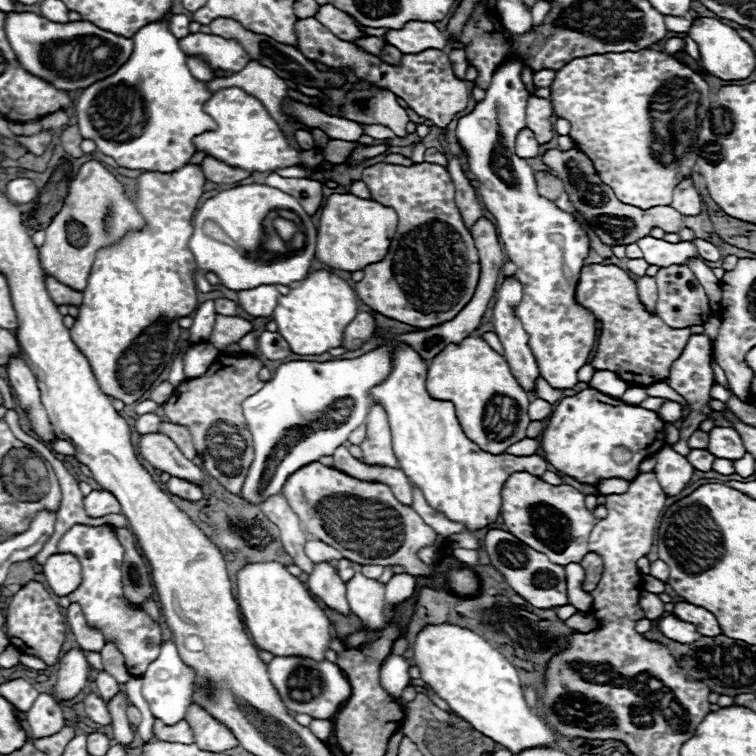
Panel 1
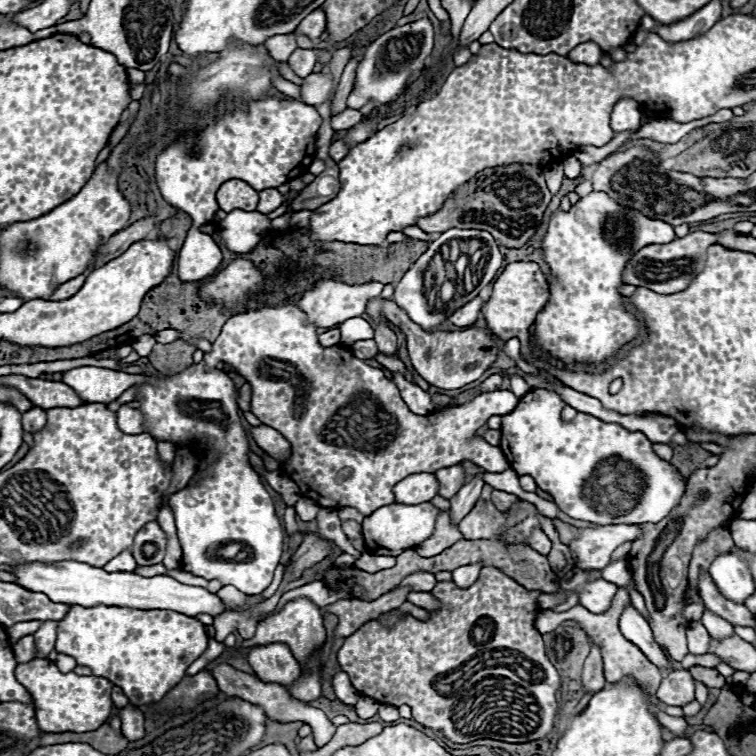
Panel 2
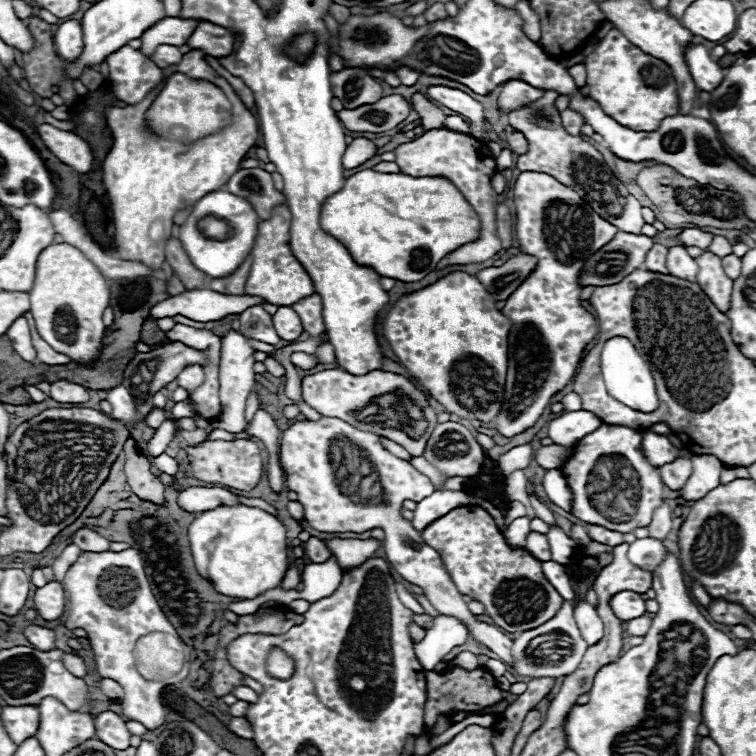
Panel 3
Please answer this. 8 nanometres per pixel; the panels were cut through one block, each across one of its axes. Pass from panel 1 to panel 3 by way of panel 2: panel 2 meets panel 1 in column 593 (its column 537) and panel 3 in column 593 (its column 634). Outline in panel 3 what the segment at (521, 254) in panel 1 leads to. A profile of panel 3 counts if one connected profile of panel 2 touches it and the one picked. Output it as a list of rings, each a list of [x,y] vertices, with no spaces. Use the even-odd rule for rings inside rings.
[[[522,172],[518,176],[514,184],[514,206],[518,218],[516,238],[520,242],[520,250],[536,256],[538,266],[510,294],[506,306],[502,308],[502,314],[512,322],[512,330],[508,336],[510,352],[508,352],[508,372],[504,384],[506,402],[502,402],[502,412],[498,412],[498,416],[494,418],[494,426],[506,438],[512,438],[532,428],[536,420],[542,416],[544,408],[550,404],[550,398],[556,392],[560,392],[568,382],[572,382],[586,344],[592,342],[598,332],[596,318],[580,304],[582,286],[578,286],[578,274],[582,270],[584,260],[592,256],[598,248],[608,244],[618,232],[618,228],[602,220],[574,190],[570,190],[568,186],[560,184],[556,178],[544,172]]]

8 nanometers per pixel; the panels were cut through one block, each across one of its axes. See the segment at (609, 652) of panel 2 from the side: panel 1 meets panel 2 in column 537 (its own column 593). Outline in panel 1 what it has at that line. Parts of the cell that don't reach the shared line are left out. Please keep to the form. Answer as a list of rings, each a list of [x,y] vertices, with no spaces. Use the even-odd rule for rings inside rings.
[[[578,612],[574,616],[570,616],[566,620],[566,626],[568,628],[574,628],[574,630],[582,630],[582,632],[590,632],[594,630],[598,624],[596,624],[596,618],[590,614],[590,612]]]

